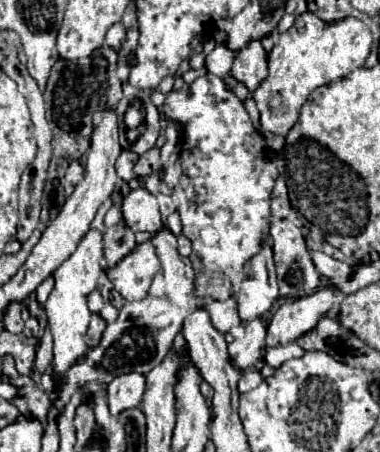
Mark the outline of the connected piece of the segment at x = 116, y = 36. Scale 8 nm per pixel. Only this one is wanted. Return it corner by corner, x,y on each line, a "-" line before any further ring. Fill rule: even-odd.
116,22
114,26
110,26
110,30
106,32
106,44
110,48
118,48
124,42
124,26
120,22

